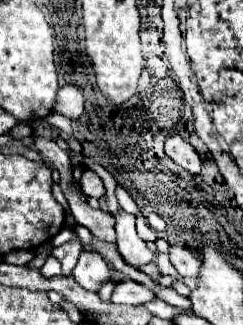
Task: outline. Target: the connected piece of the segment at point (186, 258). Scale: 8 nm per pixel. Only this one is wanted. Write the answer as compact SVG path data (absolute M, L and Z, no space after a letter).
M172 245L170 247L170 263L176 267L176 271L182 277L192 277L198 279L198 271L202 267L200 257L196 257L192 251L188 251L186 247L180 245Z

